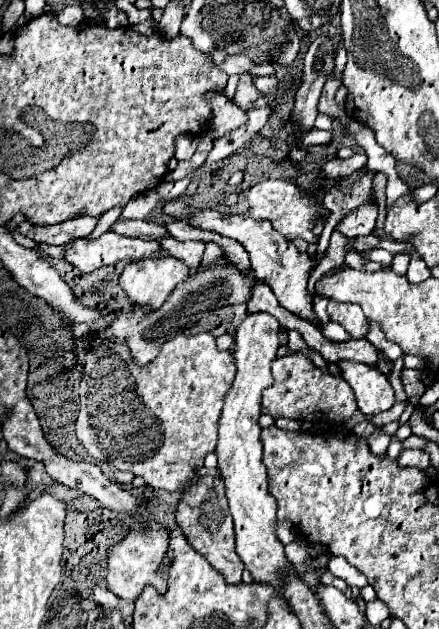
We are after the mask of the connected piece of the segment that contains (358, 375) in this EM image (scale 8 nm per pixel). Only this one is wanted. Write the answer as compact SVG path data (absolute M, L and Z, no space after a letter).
M340 361L338 367L342 371L342 377L350 383L358 409L364 415L374 417L394 405L394 389L388 377L384 377L378 369L356 361Z

